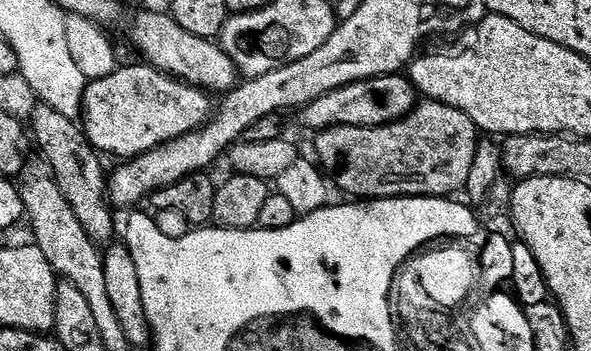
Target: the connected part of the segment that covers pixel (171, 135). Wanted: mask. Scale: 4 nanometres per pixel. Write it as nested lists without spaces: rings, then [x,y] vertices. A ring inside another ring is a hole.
[[[121,65],[113,74],[88,82],[84,87],[84,103],[82,105],[82,129],[88,137],[90,145],[101,155],[113,154],[116,160],[131,160],[139,154],[150,152],[170,140],[178,140],[178,136],[186,136],[200,129],[214,113],[214,102],[211,102],[209,91],[200,90],[186,82],[173,78],[171,74],[163,74],[155,66]]]

